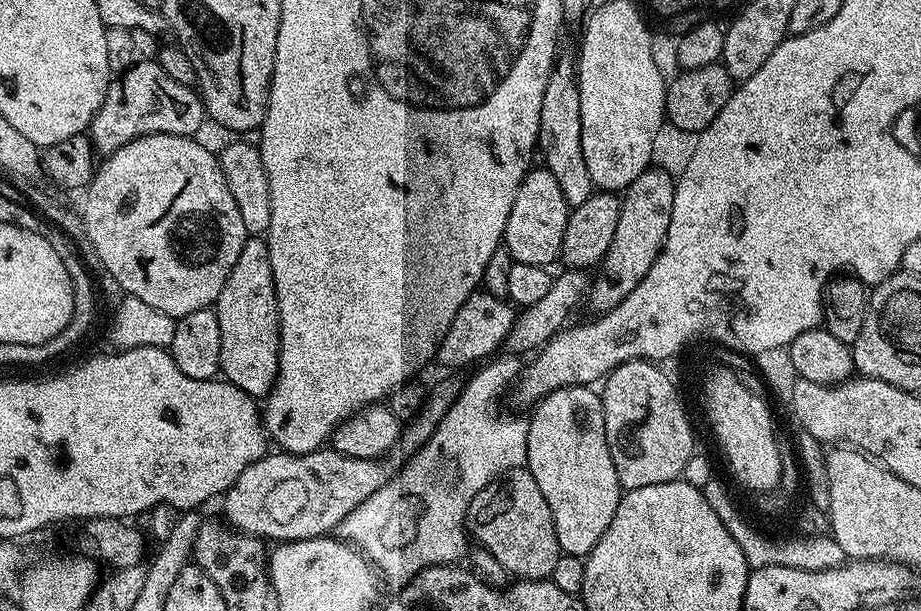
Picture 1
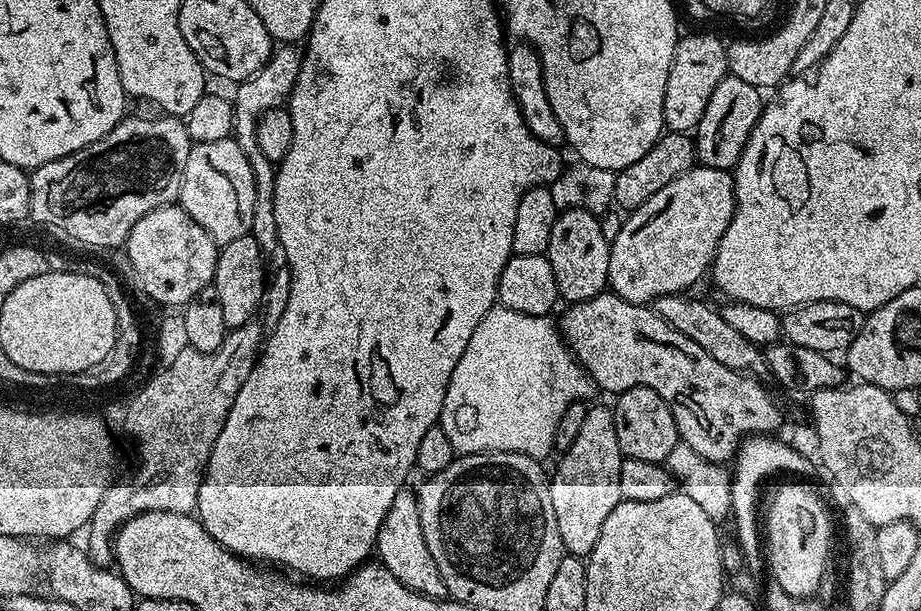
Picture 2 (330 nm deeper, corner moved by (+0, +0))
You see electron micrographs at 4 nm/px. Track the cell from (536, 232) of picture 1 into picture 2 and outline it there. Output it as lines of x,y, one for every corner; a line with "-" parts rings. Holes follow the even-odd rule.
566,208
557,215
550,233
547,258
554,270
559,299
568,304
586,302
608,288
610,236
600,225
601,217
581,208

